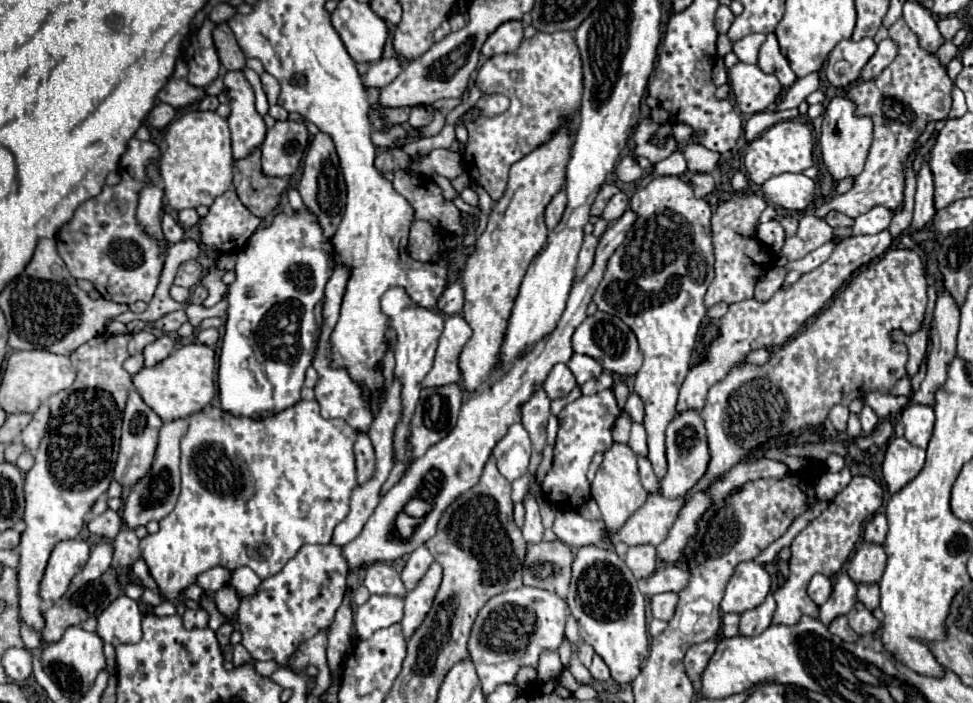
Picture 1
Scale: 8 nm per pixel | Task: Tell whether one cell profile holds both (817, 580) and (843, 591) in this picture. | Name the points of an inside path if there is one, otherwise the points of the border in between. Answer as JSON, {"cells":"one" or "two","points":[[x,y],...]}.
{"cells":"two","points":[[819,607],[822,606],[822,604],[825,604],[828,601],[828,598],[830,598],[831,589],[833,588],[833,579]]}

